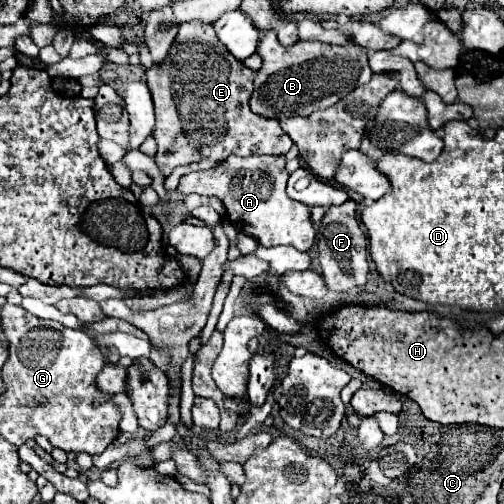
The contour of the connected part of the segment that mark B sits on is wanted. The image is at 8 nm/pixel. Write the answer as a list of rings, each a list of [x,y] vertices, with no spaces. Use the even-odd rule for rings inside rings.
[[[264,33],[258,41],[256,55],[262,57],[262,67],[254,77],[254,91],[250,97],[250,109],[266,119],[302,115],[308,117],[318,109],[328,109],[336,105],[342,97],[350,93],[350,87],[364,85],[370,81],[372,71],[368,67],[368,49],[358,49],[356,45],[326,45],[318,41],[298,41],[290,47],[282,47],[276,33]]]

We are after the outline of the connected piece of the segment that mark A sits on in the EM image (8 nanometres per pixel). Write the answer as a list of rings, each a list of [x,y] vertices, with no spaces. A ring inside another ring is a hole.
[[[250,155],[250,157],[228,157],[218,167],[206,171],[192,171],[180,177],[178,193],[190,195],[206,195],[218,197],[226,207],[226,217],[230,223],[250,235],[256,237],[262,245],[292,245],[298,251],[308,251],[314,243],[314,227],[310,221],[310,207],[298,201],[292,201],[286,195],[288,173],[284,169],[284,157],[270,155]]]

